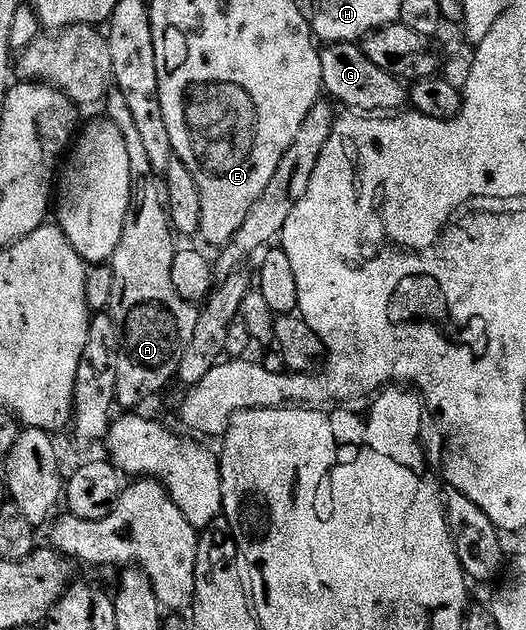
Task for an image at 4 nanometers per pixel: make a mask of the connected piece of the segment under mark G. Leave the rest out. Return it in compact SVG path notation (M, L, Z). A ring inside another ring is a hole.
M340 42L323 48L320 52L320 67L323 90L327 94L331 93L340 104L347 105L350 108L347 110L362 115L386 115L401 110L407 104L407 86L399 78L384 71L384 67L376 67L376 63L368 59L361 44Z

